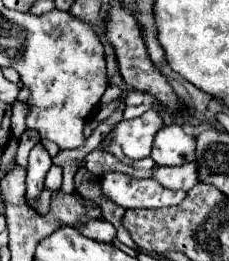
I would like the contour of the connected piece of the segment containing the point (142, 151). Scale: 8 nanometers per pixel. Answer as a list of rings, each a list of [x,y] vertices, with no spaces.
[[[146,111],[144,115],[132,121],[116,123],[110,133],[104,137],[104,147],[118,145],[126,157],[142,159],[150,155],[154,133],[162,127],[162,119],[156,111]]]

